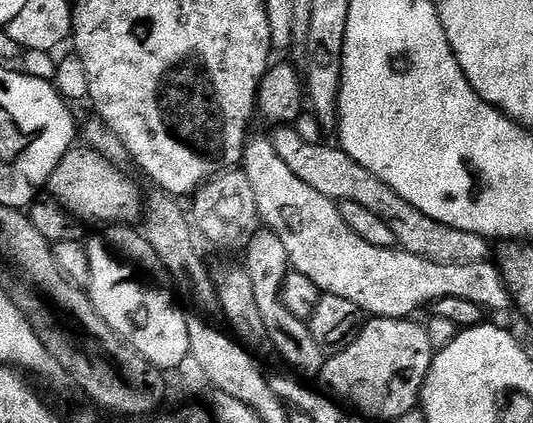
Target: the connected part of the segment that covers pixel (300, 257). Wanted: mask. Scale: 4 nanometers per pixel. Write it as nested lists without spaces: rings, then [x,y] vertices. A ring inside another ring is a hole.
[[[248,138],[247,146],[243,149],[243,161],[241,170],[245,173],[245,177],[249,177],[249,185],[253,188],[253,197],[257,197],[257,209],[259,210],[259,218],[262,226],[268,231],[277,233],[277,237],[281,237],[281,242],[285,244],[285,253],[289,253],[289,261],[293,271],[297,274],[304,274],[310,281],[313,281],[320,293],[332,295],[333,297],[345,297],[345,301],[353,301],[353,305],[357,305],[368,316],[377,319],[405,319],[414,316],[414,311],[419,311],[422,307],[430,308],[436,302],[445,298],[460,298],[461,301],[473,301],[473,305],[483,308],[484,312],[491,311],[511,311],[513,304],[511,295],[507,292],[505,281],[501,277],[498,266],[494,262],[484,261],[474,263],[473,265],[441,265],[437,261],[429,261],[417,257],[413,253],[396,249],[395,247],[378,247],[377,245],[369,245],[369,241],[361,241],[361,237],[357,237],[357,233],[353,233],[353,229],[349,229],[349,225],[345,225],[345,217],[341,217],[339,212],[339,204],[329,197],[321,197],[321,193],[317,193],[317,189],[309,189],[309,185],[305,185],[305,181],[301,181],[301,177],[297,177],[293,173],[293,169],[289,169],[289,165],[285,165],[285,161],[281,161],[281,157],[277,157],[277,149],[273,149],[270,138],[255,139]]]

